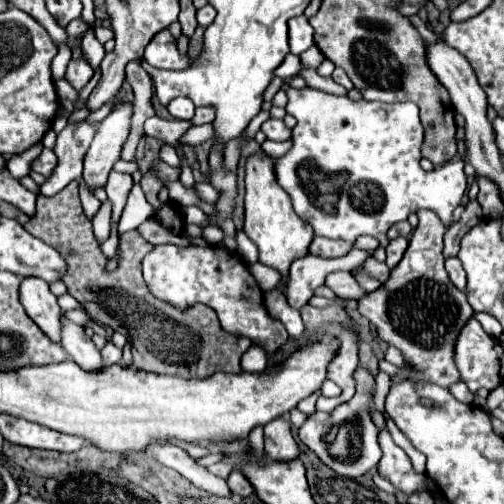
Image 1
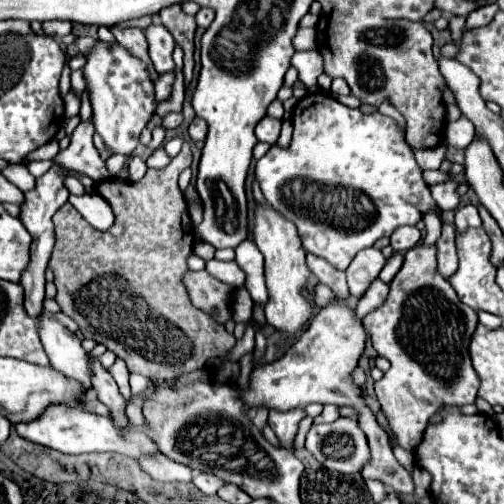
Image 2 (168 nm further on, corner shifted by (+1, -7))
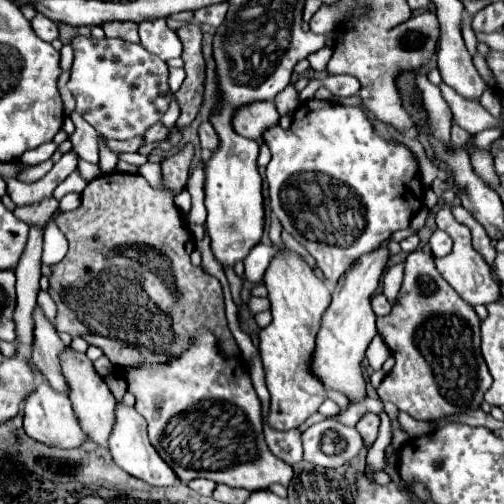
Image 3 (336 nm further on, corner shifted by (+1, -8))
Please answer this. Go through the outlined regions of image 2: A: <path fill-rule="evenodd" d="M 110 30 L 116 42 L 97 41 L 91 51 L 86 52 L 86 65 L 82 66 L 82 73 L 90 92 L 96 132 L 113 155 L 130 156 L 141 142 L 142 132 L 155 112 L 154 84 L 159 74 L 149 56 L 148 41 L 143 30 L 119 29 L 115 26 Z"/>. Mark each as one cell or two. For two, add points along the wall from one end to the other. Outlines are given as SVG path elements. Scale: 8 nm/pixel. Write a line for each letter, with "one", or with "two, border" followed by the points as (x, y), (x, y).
A: two, border (115, 42), (145, 65), (148, 77), (154, 83)

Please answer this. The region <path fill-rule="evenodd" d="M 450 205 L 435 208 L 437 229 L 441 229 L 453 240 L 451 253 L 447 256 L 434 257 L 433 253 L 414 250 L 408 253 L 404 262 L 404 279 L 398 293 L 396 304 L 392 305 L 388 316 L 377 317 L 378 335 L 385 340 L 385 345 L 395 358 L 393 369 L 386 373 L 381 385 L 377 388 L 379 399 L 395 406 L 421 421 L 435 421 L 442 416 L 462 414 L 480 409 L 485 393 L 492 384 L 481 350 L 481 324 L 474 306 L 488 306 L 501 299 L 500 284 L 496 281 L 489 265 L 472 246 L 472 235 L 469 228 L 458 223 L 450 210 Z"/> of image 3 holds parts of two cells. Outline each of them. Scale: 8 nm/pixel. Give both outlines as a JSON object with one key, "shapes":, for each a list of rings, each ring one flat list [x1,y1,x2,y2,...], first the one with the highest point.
{"shapes":[[[441,205,435,208,435,222,437,229,441,229,453,240,451,253,447,256,434,257,434,264,439,271,440,276,453,287,453,290,471,306,484,305,488,306,501,299,500,284,496,281,493,271,489,269,489,265,482,260,482,256,475,251,472,246,472,235,469,228,458,223,454,219,450,210,450,205]],[[414,250,408,253,404,262,404,279,398,293,396,304,392,305,388,316,377,317,378,335,395,358,393,369,386,373,377,388,379,399,395,406,421,421,435,421,442,416,462,414,480,409,485,393,492,384,481,350,482,320,477,316,474,306,467,304,443,279,434,264,433,253]]]}

